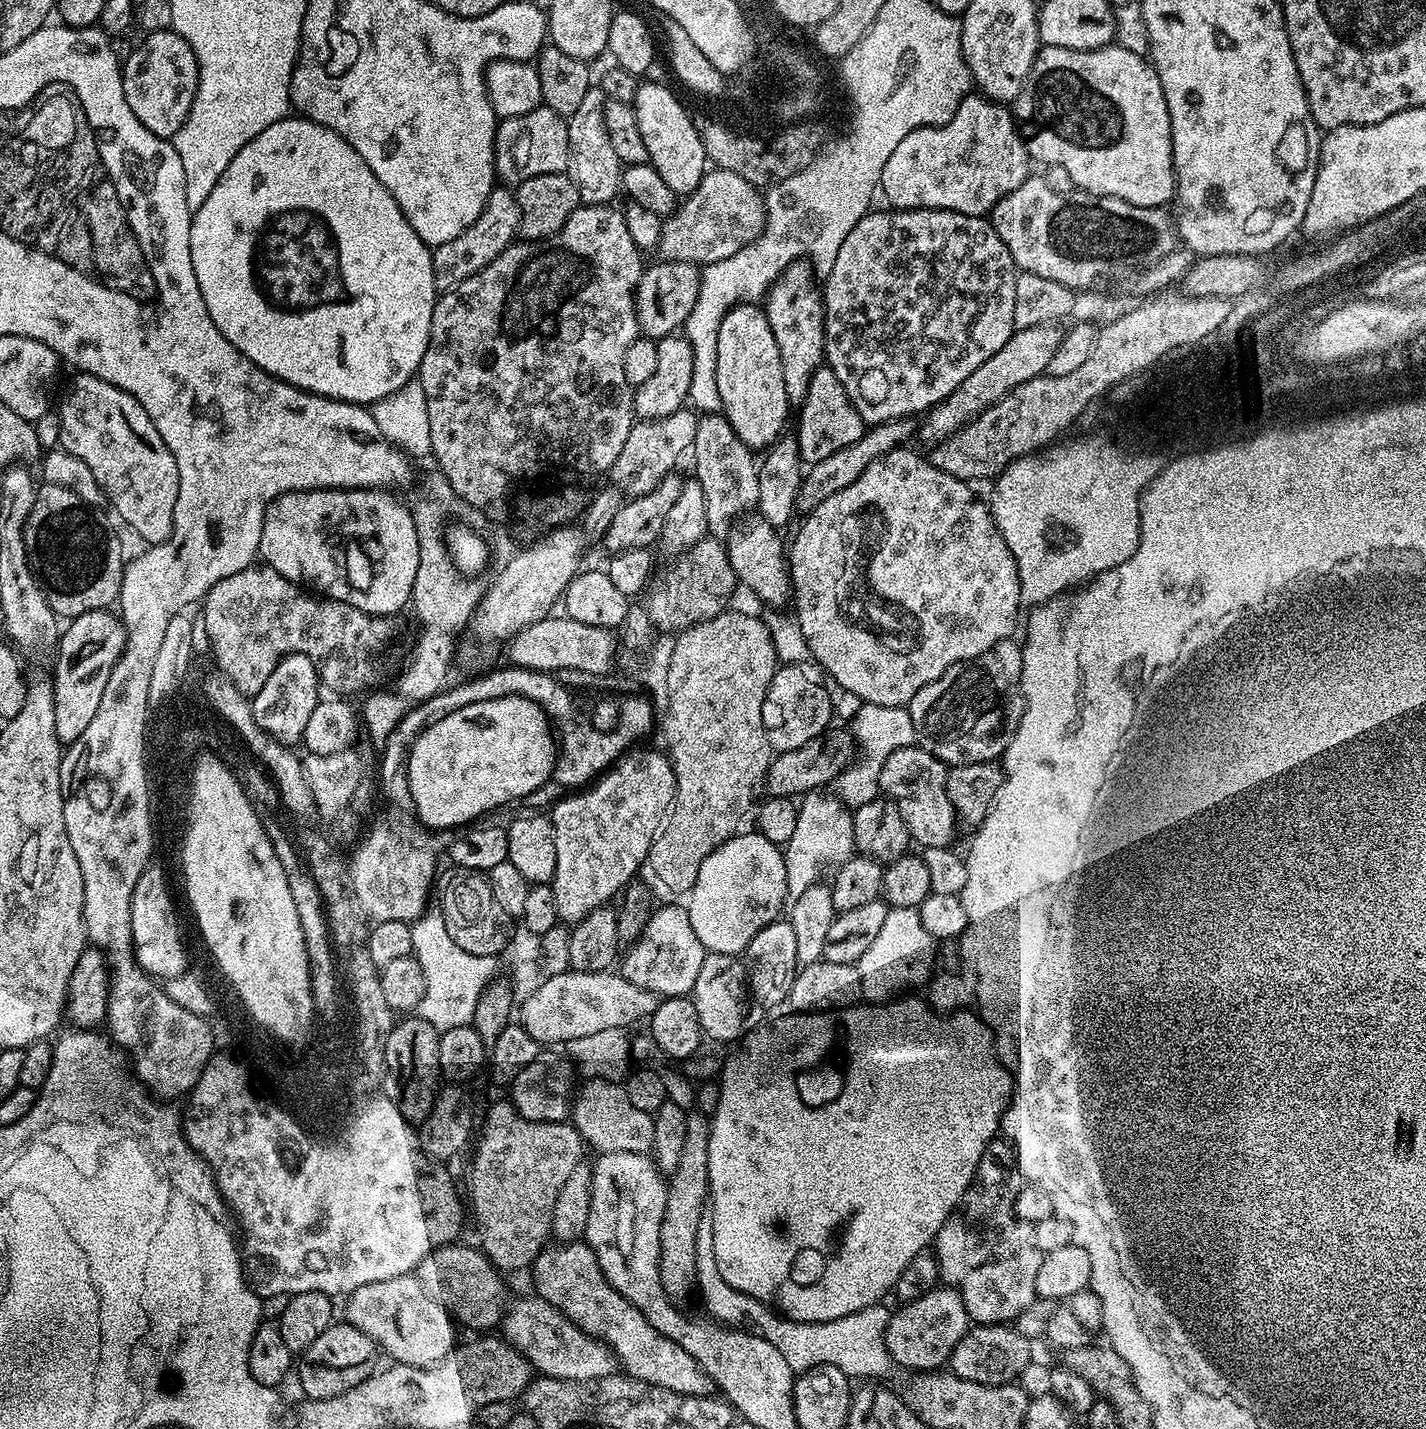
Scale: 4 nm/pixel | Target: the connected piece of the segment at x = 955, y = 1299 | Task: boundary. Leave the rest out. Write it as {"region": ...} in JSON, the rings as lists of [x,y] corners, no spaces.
{"region":[[[937,1286],[924,1295],[922,1302],[905,1304],[897,1309],[897,1312],[893,1311],[889,1315],[888,1325],[884,1327],[884,1345],[892,1358],[893,1365],[901,1364],[904,1368],[912,1368],[911,1370],[943,1369],[952,1356],[954,1346],[958,1346],[958,1342],[966,1335],[970,1327],[968,1312],[964,1309],[960,1293],[955,1288]]]}

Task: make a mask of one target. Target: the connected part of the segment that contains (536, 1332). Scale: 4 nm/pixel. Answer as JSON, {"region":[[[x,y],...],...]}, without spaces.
{"region":[[[529,1294],[521,1300],[507,1305],[502,1316],[503,1339],[517,1348],[540,1376],[553,1376],[567,1380],[585,1380],[611,1376],[617,1371],[618,1364],[612,1351],[600,1340],[588,1336],[574,1322],[564,1315],[550,1302],[541,1296]]]}

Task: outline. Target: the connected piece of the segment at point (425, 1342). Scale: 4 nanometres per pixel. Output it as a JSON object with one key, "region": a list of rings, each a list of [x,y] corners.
{"region":[[[412,1274],[386,1278],[382,1282],[366,1282],[353,1292],[347,1293],[345,1300],[348,1301],[344,1304],[343,1319],[366,1333],[371,1340],[375,1340],[377,1345],[382,1346],[383,1351],[385,1348],[392,1355],[393,1361],[412,1364],[415,1368],[436,1366],[449,1359],[457,1347],[457,1325],[454,1323],[454,1317],[447,1307],[443,1303],[439,1304],[436,1299],[437,1297],[425,1288],[421,1280],[416,1279]]]}

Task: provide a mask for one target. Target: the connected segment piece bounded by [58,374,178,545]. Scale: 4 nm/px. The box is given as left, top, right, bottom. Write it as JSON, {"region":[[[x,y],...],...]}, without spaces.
{"region":[[[76,374],[58,411],[59,447],[90,466],[110,508],[112,504],[149,545],[168,539],[174,526],[174,502],[178,502],[178,462],[174,462],[174,454],[162,442],[148,412],[126,390],[90,374]]]}

